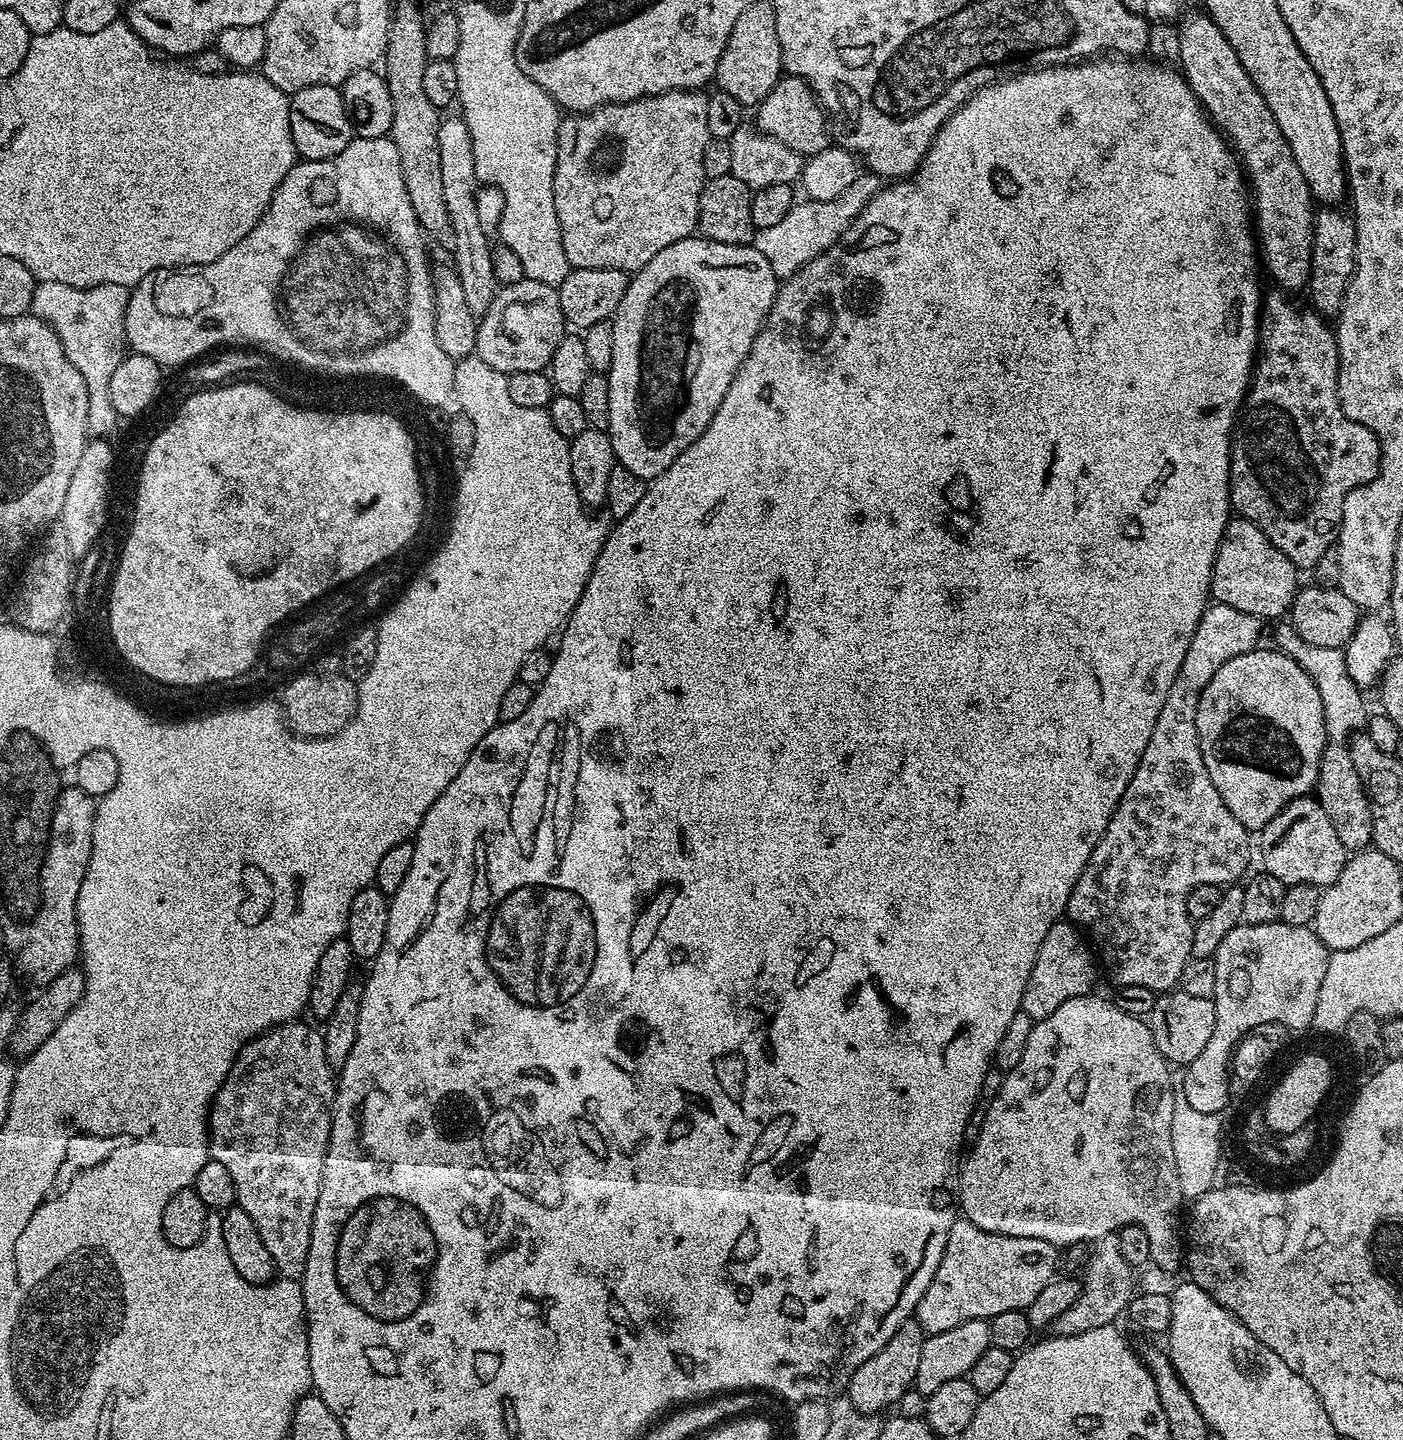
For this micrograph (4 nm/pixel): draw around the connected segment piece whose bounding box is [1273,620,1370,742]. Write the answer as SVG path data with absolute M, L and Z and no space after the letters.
M1286 620L1277 621L1274 627L1275 647L1288 657L1294 658L1310 674L1310 678L1314 679L1322 698L1329 739L1344 742L1361 731L1367 725L1370 709L1366 706L1363 689L1352 680L1348 672L1345 649L1311 645L1310 642L1303 641L1302 636L1297 634L1292 624Z

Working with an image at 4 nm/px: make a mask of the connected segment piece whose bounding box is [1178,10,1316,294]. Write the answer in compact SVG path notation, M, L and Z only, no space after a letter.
M1190 12L1178 24L1178 64L1182 75L1244 169L1254 209L1258 252L1267 275L1269 272L1276 279L1277 289L1296 294L1299 288L1307 289L1310 278L1312 228L1316 224L1312 191L1306 186L1306 178L1302 178L1302 170L1298 170L1298 162L1294 162L1290 142L1282 138L1282 130L1278 130L1278 122L1274 122L1274 114L1266 106L1266 98L1262 98L1242 62L1238 62L1238 54L1226 42L1222 30L1218 30L1207 12Z

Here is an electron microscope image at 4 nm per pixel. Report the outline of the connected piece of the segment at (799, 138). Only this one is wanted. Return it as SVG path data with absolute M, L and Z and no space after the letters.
M781 75L780 81L766 94L766 98L755 109L755 127L768 136L778 138L790 150L805 158L818 154L830 146L830 121L820 101L812 93L812 87L797 76Z

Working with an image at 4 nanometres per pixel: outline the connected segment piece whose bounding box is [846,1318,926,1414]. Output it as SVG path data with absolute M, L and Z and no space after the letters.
M915 1318L902 1322L894 1338L890 1338L890 1342L886 1342L886 1346L882 1346L874 1358L866 1358L866 1362L854 1370L846 1389L846 1397L852 1403L849 1405L857 1412L869 1414L883 1413L883 1408L888 1408L891 1404L892 1407L899 1405L902 1394L906 1394L916 1383L918 1358L922 1354L925 1335Z

